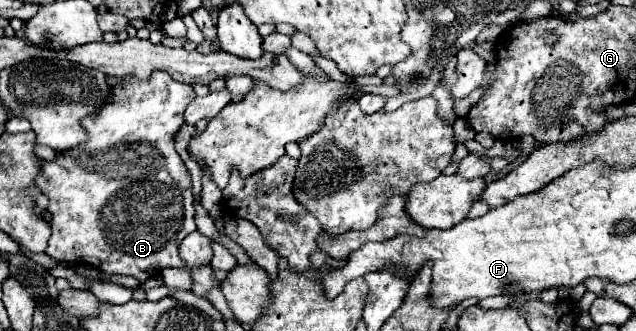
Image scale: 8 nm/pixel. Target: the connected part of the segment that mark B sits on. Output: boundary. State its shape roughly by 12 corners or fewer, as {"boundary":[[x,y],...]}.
{"boundary":[[122,78],[84,144],[40,160],[56,262],[184,268],[196,98]]}

